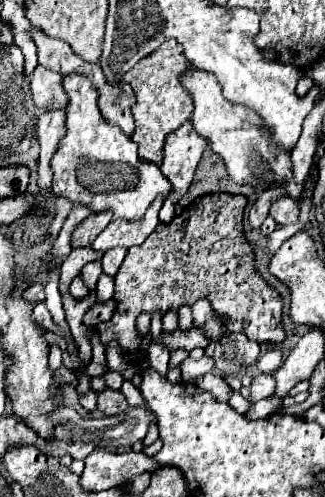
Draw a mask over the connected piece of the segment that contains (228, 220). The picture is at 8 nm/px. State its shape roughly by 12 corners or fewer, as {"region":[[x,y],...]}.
{"region":[[206,194],[128,248],[94,328],[136,362],[144,312],[208,300],[226,334],[280,346],[246,196]]}

